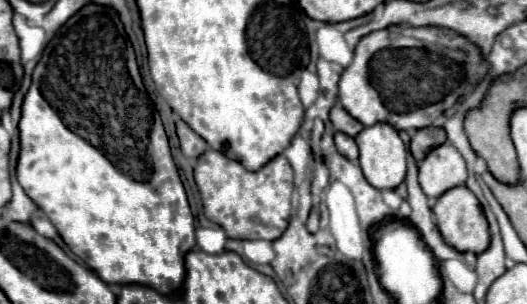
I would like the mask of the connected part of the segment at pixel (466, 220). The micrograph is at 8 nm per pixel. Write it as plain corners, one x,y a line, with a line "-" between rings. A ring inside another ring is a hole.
455,186
455,188
447,190
447,194
441,194
433,206
433,214
437,220
437,228
443,234
443,240
449,246
453,246
455,250
481,254
487,248
489,226
487,226
487,220
485,220
479,200
467,186

